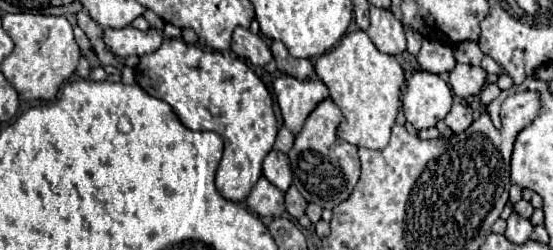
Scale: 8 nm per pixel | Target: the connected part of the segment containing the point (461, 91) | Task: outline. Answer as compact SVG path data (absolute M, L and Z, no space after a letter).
M457 65L449 73L449 83L453 87L453 93L459 97L479 95L483 85L487 83L487 71L483 67L473 65Z

